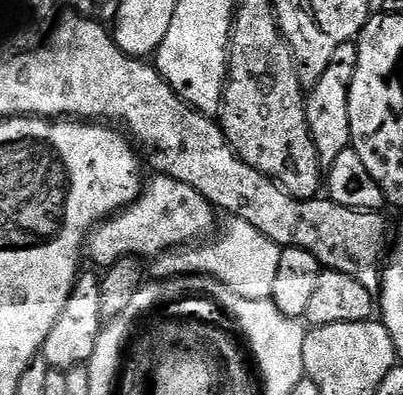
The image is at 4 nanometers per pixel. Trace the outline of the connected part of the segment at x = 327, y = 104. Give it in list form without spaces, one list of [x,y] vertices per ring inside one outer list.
[[[356,41],[344,42],[335,48],[331,56],[331,64],[327,64],[327,72],[319,76],[319,84],[308,87],[305,99],[307,112],[307,128],[311,132],[311,140],[315,140],[317,155],[322,167],[328,168],[339,156],[339,152],[351,146],[351,112],[349,111],[349,93],[353,69],[359,64],[359,52]]]

